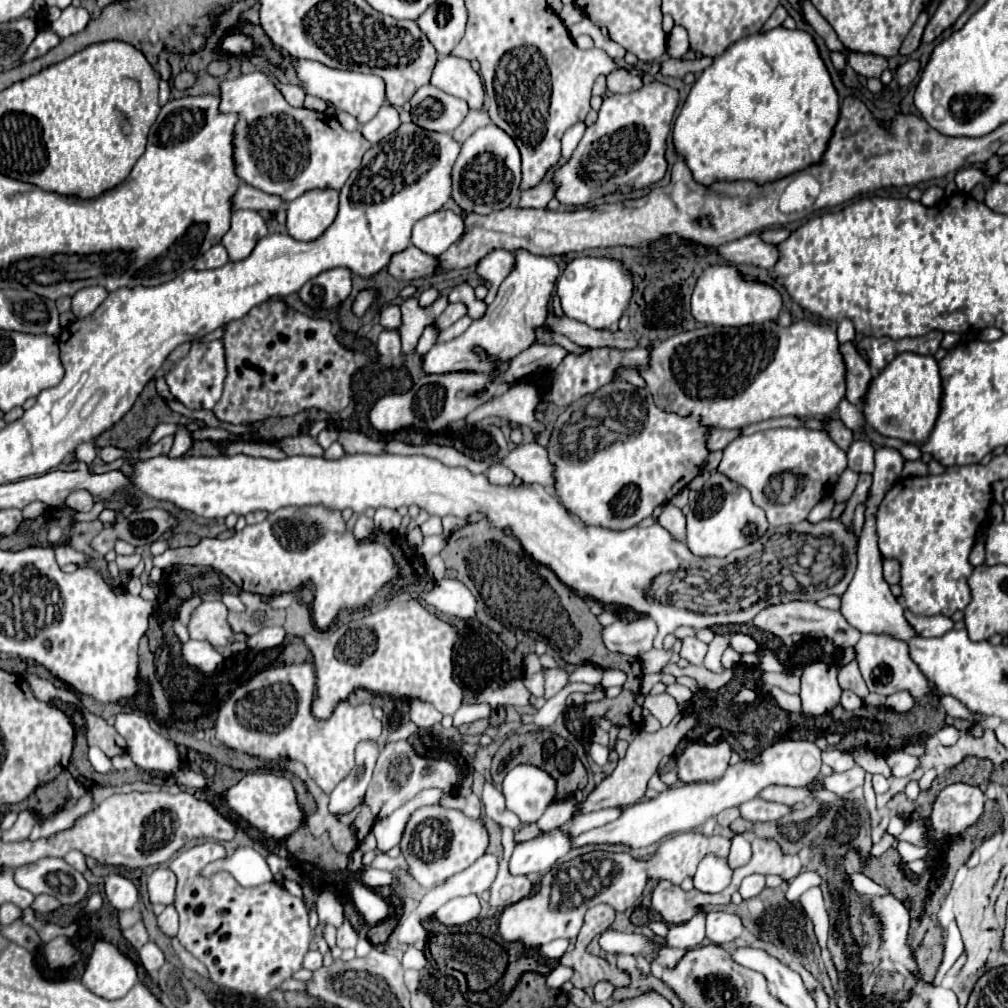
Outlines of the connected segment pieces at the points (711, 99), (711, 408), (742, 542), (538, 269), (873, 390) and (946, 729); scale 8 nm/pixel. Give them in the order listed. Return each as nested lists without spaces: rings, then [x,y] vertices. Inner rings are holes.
[[[779,26],[737,40],[703,70],[675,120],[673,142],[699,184],[709,186],[717,180],[753,180],[765,184],[819,162],[837,116],[839,96],[813,36],[799,28],[787,30]]]
[[[807,318],[793,322],[789,328],[779,326],[775,320],[741,328],[703,326],[651,344],[651,360],[647,368],[639,368],[639,374],[659,408],[675,410],[681,416],[695,412],[709,428],[743,428],[777,416],[809,418],[835,412],[847,390],[847,366],[843,364],[839,346],[837,330],[829,322],[811,322]]]
[[[713,472],[703,484],[687,514],[687,546],[695,556],[727,556],[763,536],[767,530],[765,512],[753,504],[747,488],[727,480],[721,472]]]
[[[527,250],[515,254],[517,268],[501,282],[499,292],[491,306],[487,306],[485,316],[475,320],[459,338],[449,342],[435,344],[427,354],[421,356],[421,370],[425,374],[443,374],[443,372],[493,372],[497,370],[497,360],[501,364],[511,362],[523,348],[537,344],[537,328],[549,330],[547,316],[551,312],[551,296],[559,266],[553,258],[535,256]],[[475,348],[481,348],[481,354]]]
[[[913,352],[899,354],[877,378],[873,378],[865,396],[863,414],[869,426],[889,438],[899,438],[909,444],[923,444],[935,428],[935,420],[941,412],[943,384],[937,360],[933,356],[921,356]]]
[[[943,726],[943,728],[937,732],[937,736],[941,738],[943,746],[951,746],[951,744],[957,742],[957,738],[959,738],[959,730],[953,728],[953,726]]]

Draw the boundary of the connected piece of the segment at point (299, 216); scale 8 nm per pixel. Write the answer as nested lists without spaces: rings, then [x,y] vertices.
[[[311,190],[287,208],[287,232],[295,240],[317,240],[335,220],[339,194],[333,190]]]

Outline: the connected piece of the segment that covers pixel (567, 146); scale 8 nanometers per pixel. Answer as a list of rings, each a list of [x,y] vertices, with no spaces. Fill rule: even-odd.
[[[583,122],[573,124],[573,126],[565,132],[565,136],[563,136],[563,158],[565,158],[565,160],[571,156],[571,152],[573,152],[575,146],[579,144],[583,132],[585,132],[585,124],[583,124]]]

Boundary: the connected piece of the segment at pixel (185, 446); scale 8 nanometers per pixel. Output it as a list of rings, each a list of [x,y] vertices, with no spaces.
[[[179,426],[177,432],[175,432],[175,442],[173,442],[173,448],[171,448],[171,456],[177,458],[181,454],[187,454],[193,444],[195,444],[193,434],[185,426]]]

